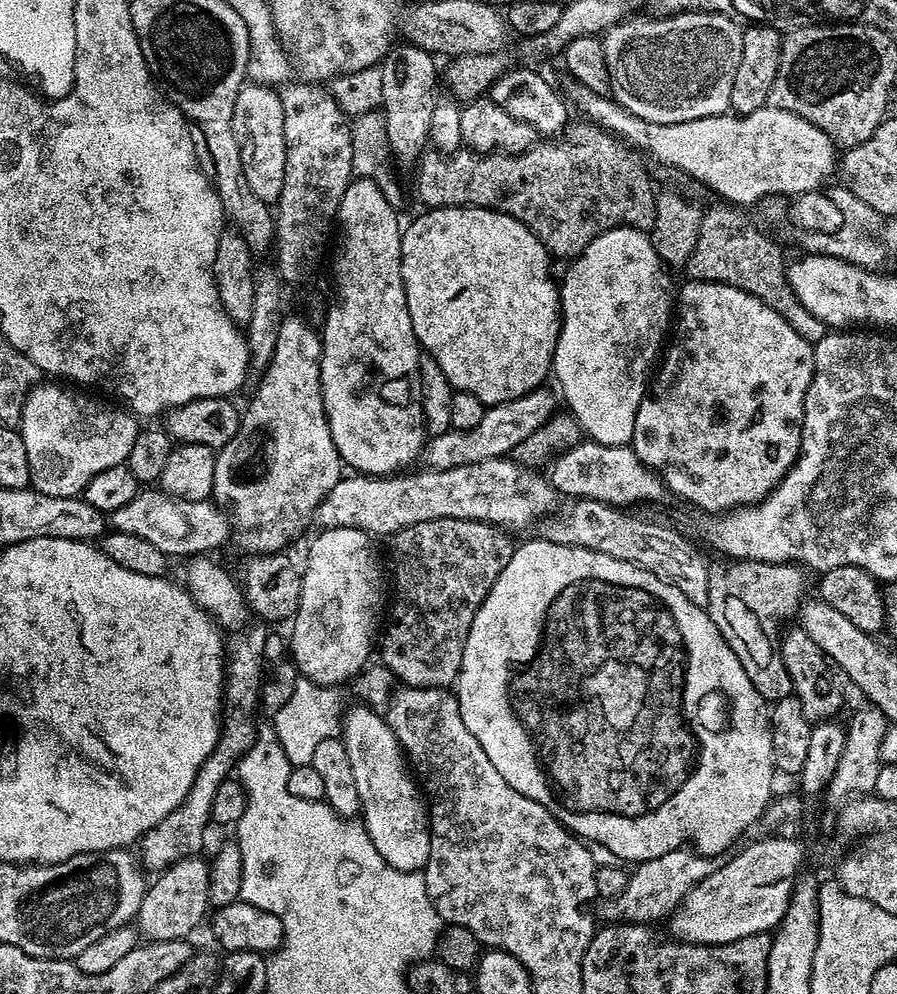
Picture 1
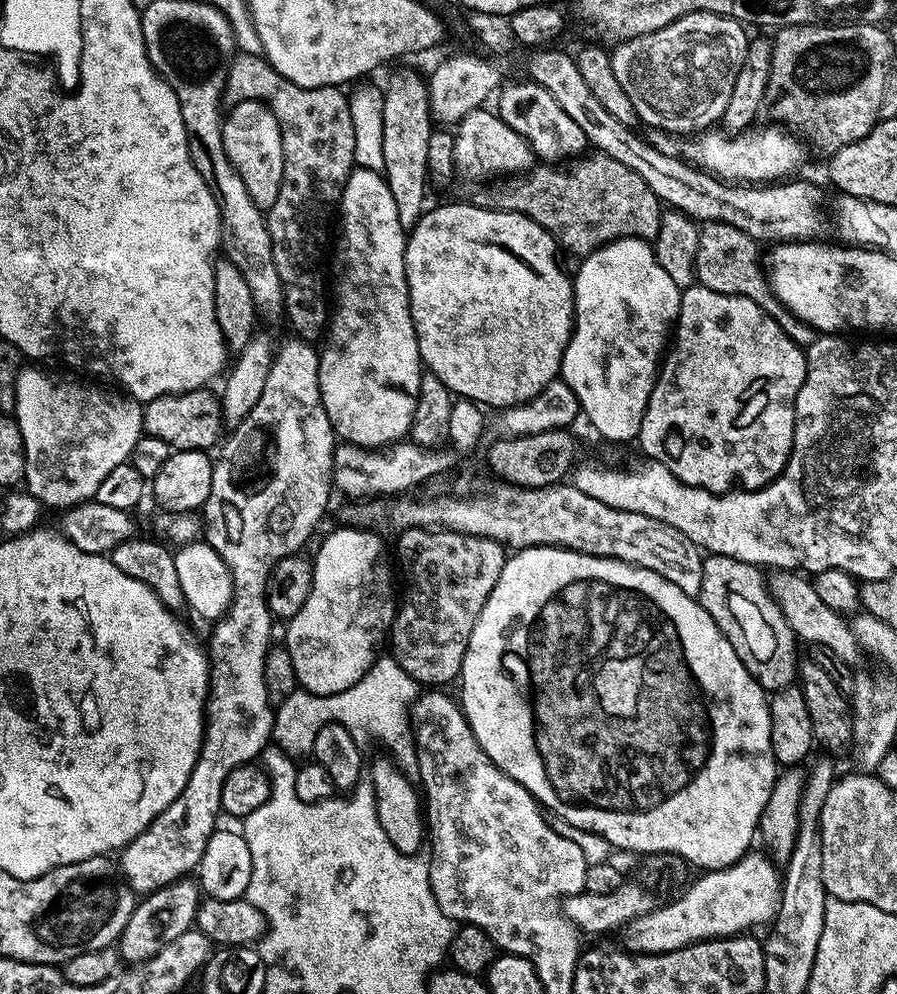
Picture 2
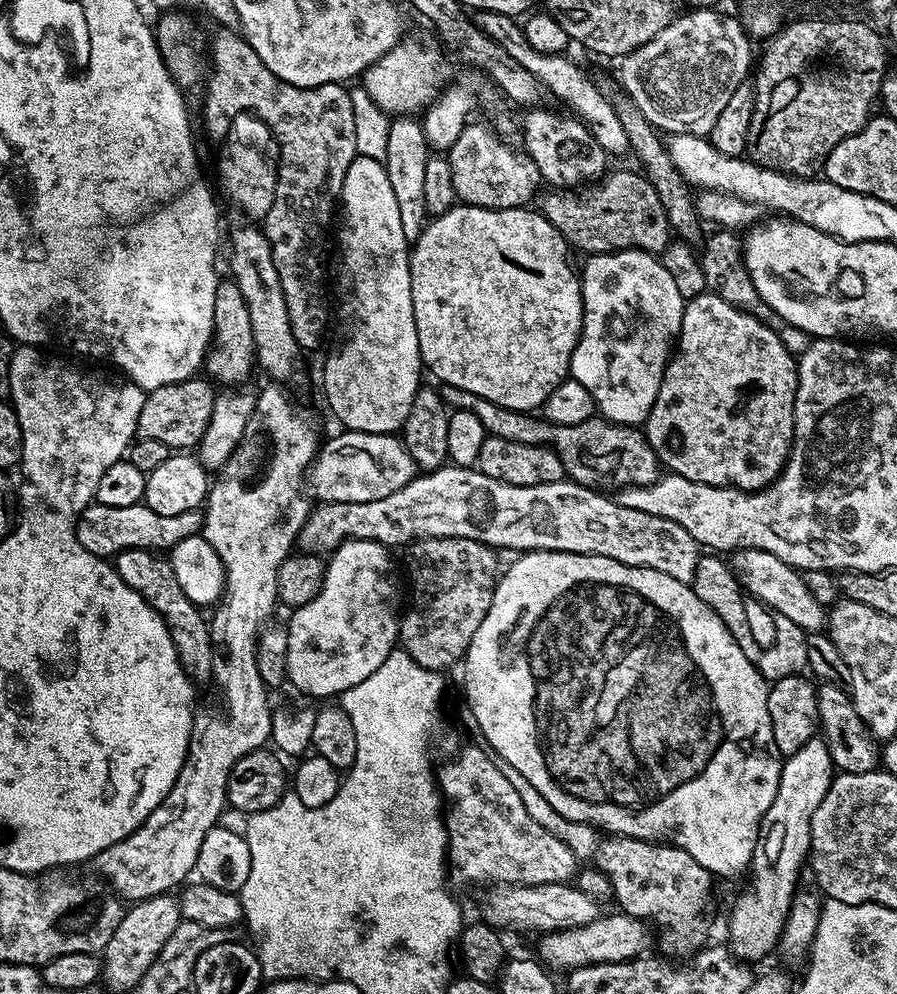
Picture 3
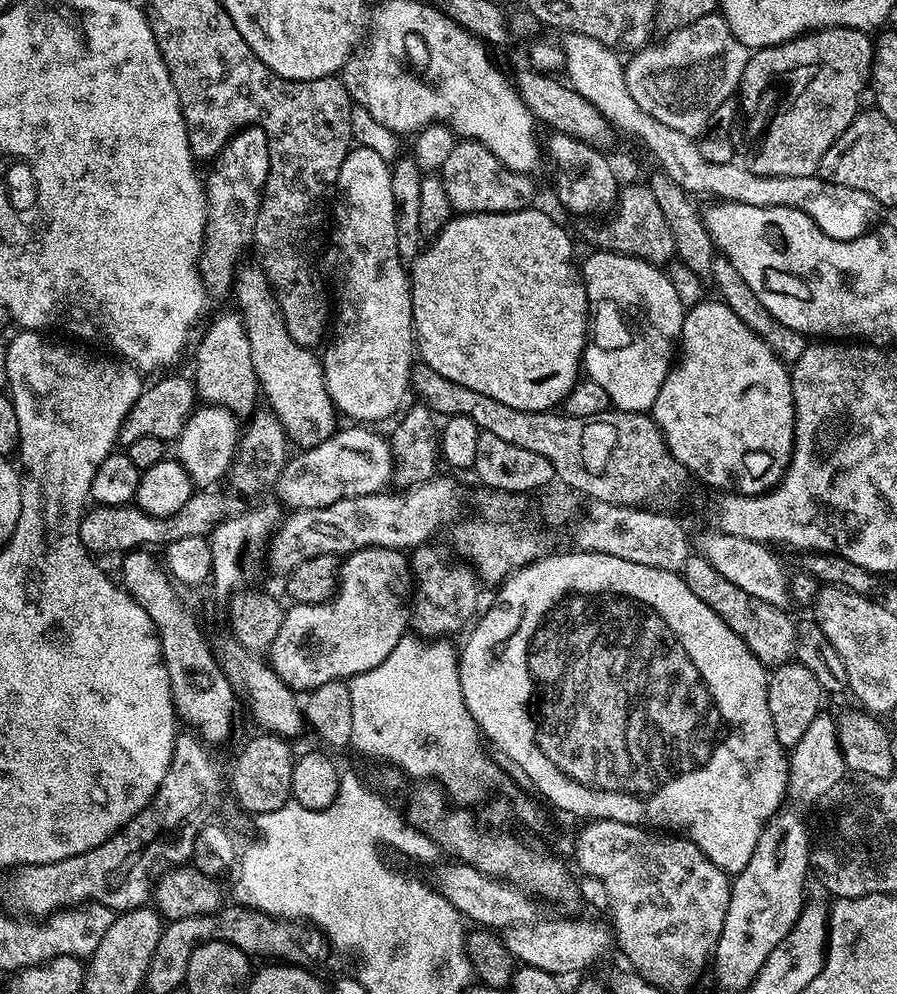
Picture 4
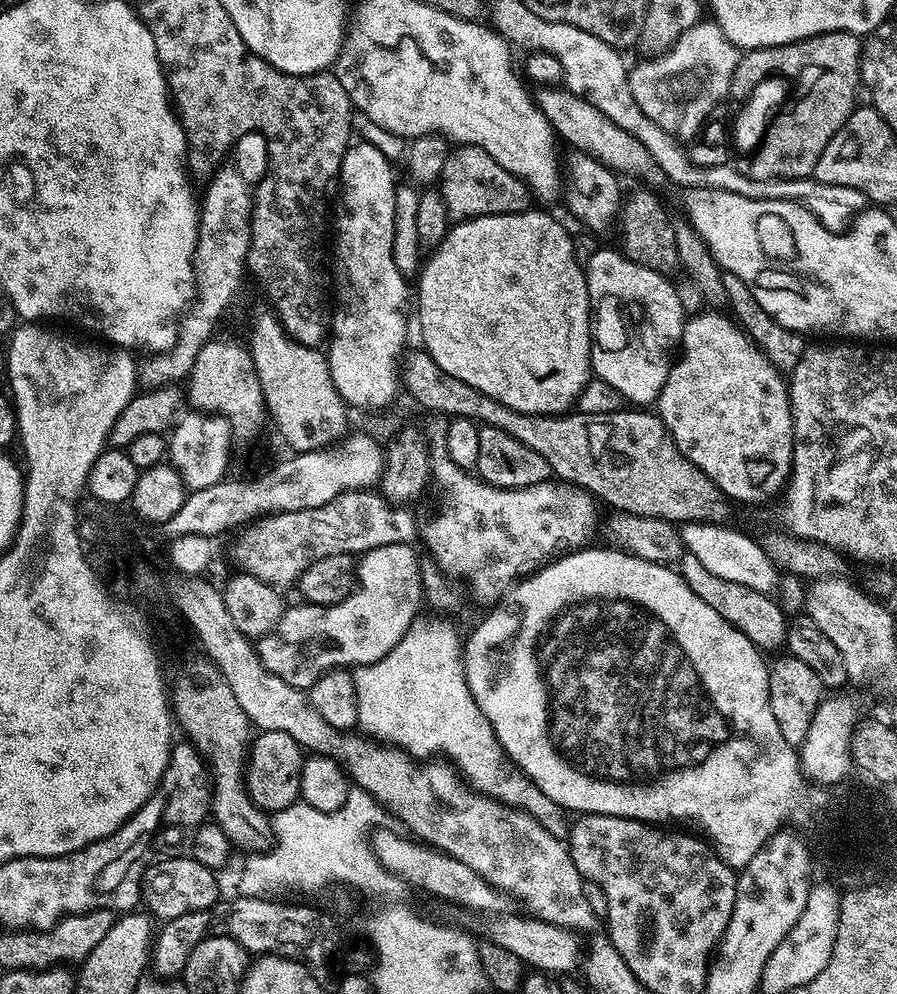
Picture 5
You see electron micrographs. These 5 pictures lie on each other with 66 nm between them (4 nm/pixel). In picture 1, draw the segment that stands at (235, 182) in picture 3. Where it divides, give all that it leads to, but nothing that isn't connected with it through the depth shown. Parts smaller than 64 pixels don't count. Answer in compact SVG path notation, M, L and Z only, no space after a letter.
M255 82L245 83L234 102L232 129L242 154L242 170L250 190L262 202L275 205L282 194L286 174L286 138L279 91L275 87Z

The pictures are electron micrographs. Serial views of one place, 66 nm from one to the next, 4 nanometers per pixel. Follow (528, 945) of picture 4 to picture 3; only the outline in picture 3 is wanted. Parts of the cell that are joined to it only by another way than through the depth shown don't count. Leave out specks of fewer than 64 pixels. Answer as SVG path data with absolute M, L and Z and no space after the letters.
M613 911L613 916L602 914L599 919L590 922L586 926L577 928L563 928L561 932L549 932L539 940L539 957L549 969L564 968L571 970L590 966L591 964L613 964L623 960L637 959L648 948L648 943L653 943L649 925L641 920L639 916L630 916L626 912Z

